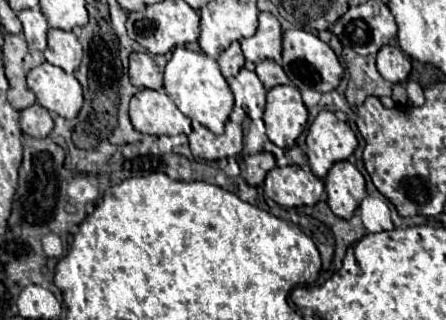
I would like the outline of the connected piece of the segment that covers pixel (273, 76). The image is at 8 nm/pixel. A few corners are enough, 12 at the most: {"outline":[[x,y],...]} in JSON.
{"outline":[[270,59],[256,65],[256,75],[266,89],[286,85],[288,77]]}

